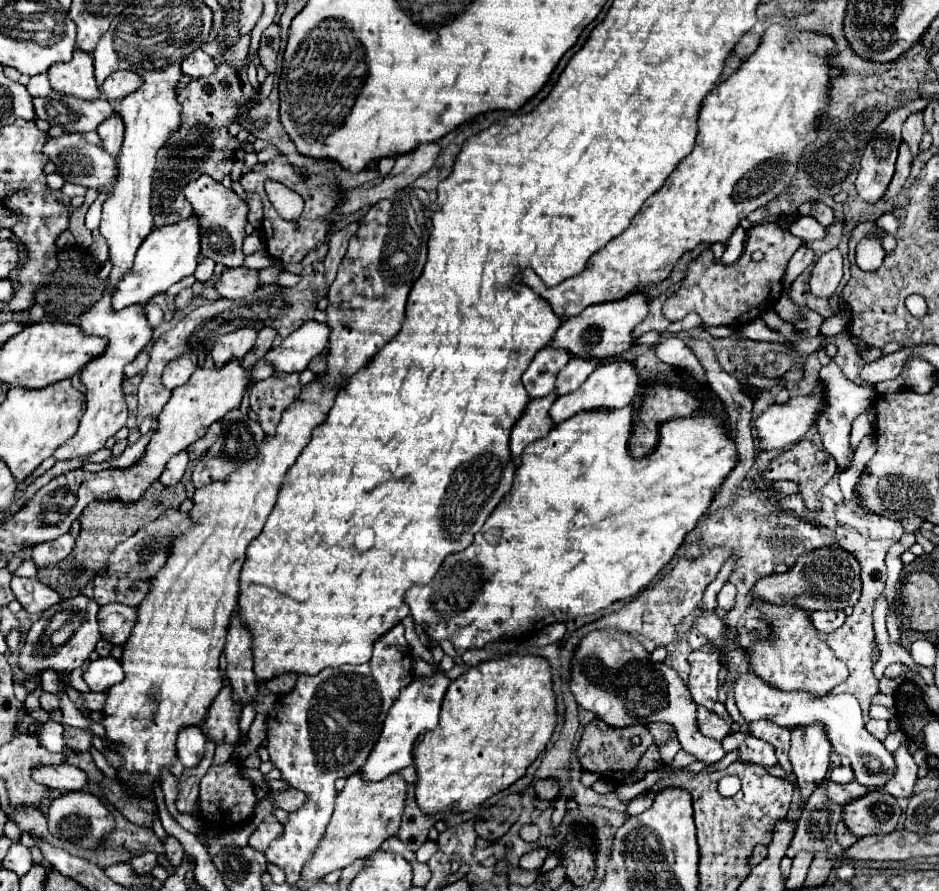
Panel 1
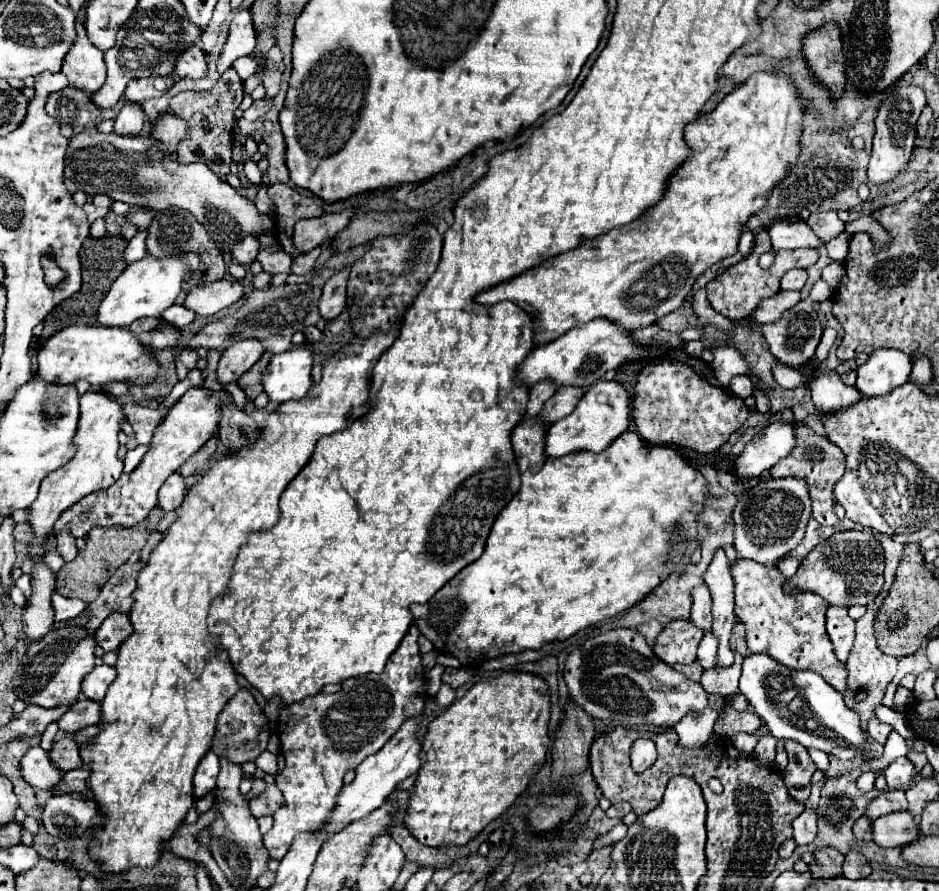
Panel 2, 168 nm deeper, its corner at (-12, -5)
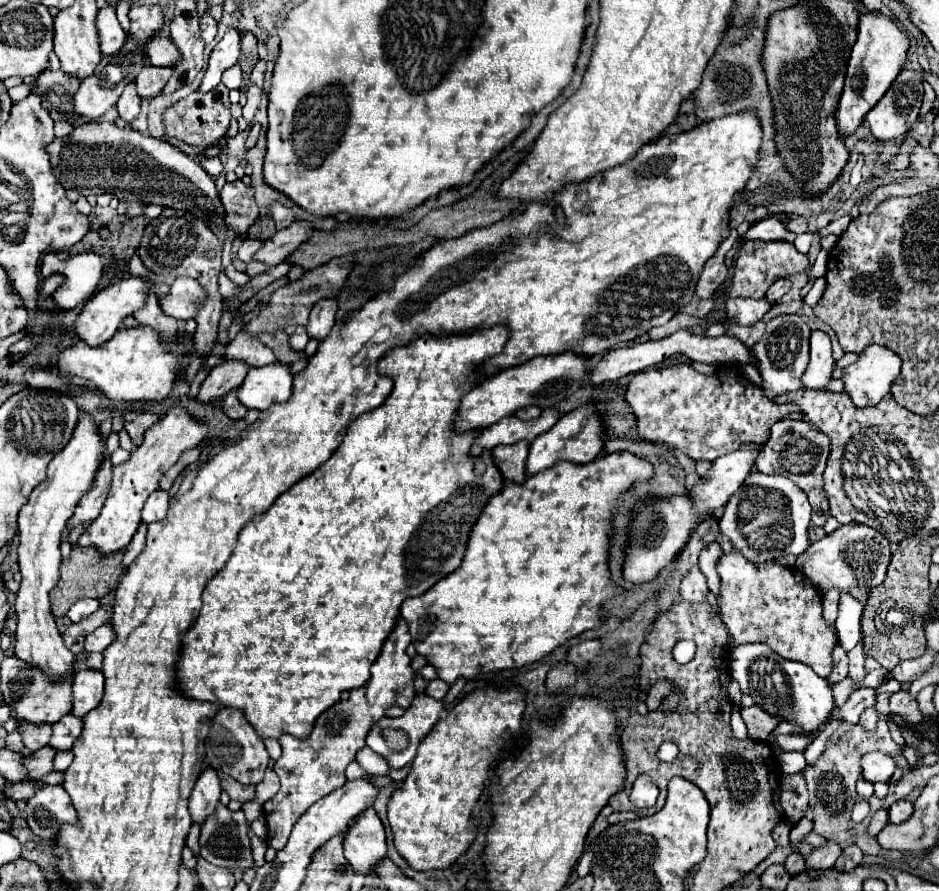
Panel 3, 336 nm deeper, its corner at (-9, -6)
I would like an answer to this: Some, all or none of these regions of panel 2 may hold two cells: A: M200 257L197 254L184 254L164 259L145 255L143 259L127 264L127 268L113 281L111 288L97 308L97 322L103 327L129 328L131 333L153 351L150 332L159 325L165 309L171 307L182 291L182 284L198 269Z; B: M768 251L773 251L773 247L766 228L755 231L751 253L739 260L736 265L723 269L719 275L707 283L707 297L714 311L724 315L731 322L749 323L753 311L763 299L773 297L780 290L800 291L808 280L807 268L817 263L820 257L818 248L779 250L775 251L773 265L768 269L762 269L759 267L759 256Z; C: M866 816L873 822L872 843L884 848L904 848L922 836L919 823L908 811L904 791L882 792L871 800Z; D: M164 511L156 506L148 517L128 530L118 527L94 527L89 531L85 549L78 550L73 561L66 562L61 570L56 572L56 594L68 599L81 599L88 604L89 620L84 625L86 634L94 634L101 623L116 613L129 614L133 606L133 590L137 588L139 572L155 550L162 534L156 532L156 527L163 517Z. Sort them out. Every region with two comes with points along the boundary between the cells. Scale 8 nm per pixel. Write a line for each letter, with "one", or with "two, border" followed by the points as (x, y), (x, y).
A: two, border (160, 318), (157, 316), (143, 316), (135, 320), (129, 327)
B: two, border (806, 270), (798, 267), (790, 269), (780, 279), (779, 285), (781, 289)
C: two, border (907, 810), (898, 810), (873, 819)
D: two, border (155, 532), (146, 539), (139, 550), (135, 551), (110, 575), (96, 597), (87, 603)

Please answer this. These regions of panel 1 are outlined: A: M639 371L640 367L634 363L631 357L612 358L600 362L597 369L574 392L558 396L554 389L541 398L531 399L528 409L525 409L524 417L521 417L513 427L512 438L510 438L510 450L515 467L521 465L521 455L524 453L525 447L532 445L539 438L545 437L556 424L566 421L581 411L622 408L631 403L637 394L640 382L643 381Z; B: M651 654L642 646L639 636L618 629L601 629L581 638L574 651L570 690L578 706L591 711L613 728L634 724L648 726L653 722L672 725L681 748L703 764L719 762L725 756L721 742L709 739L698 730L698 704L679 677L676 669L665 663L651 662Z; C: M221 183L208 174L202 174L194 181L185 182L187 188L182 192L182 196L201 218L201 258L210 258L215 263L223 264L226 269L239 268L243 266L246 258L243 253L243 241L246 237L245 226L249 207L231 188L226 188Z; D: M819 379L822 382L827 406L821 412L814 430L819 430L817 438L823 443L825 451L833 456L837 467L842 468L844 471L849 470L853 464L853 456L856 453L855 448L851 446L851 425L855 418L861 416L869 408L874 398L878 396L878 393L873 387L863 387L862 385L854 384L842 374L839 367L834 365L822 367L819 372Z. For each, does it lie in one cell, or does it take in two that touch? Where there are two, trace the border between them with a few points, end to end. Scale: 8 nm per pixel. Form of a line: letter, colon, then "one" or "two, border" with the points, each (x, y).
A: two, border (558, 396), (548, 411), (556, 423)
B: one
C: one
D: one

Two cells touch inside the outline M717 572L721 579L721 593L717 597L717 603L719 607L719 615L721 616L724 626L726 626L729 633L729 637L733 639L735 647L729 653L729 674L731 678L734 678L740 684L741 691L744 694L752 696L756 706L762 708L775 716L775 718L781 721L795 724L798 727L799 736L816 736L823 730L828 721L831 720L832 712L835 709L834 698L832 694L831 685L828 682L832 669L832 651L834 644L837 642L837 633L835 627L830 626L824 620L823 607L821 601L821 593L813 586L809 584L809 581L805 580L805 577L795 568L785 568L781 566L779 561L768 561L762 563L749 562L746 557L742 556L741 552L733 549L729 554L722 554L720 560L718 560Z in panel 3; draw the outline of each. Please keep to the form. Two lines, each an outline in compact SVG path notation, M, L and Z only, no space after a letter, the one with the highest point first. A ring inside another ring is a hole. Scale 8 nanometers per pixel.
M733 549L729 554L722 554L717 572L721 579L721 593L717 597L719 615L735 645L766 644L785 660L801 662L828 681L837 633L824 620L822 594L798 569L785 568L775 560L749 562Z
M742 643L735 645L729 653L729 674L731 678L738 681L744 694L752 696L756 706L781 721L797 725L799 736L816 736L831 720L835 703L829 682L818 676L809 666L801 664L801 662L785 660L766 644Z

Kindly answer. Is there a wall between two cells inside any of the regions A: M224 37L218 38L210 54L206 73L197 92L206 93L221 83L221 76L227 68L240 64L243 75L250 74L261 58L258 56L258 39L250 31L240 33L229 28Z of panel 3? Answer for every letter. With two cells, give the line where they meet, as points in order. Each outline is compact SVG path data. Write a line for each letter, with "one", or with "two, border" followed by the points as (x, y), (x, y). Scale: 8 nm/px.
A: two, border (241, 33), (240, 55), (237, 63)

